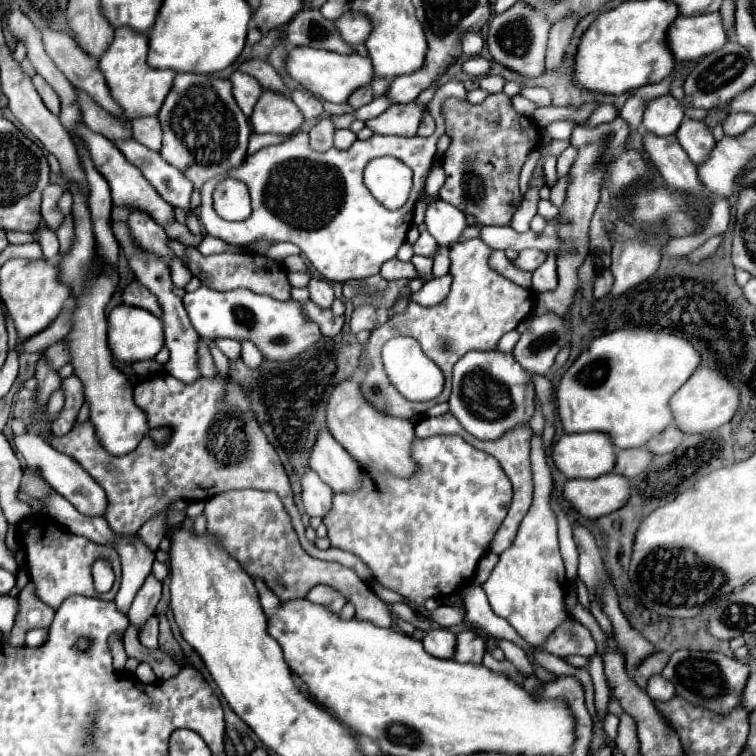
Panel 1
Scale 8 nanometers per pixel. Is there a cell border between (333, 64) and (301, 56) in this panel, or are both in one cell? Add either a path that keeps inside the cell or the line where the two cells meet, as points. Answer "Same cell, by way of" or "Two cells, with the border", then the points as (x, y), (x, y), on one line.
Same cell, by way of (317, 60)

